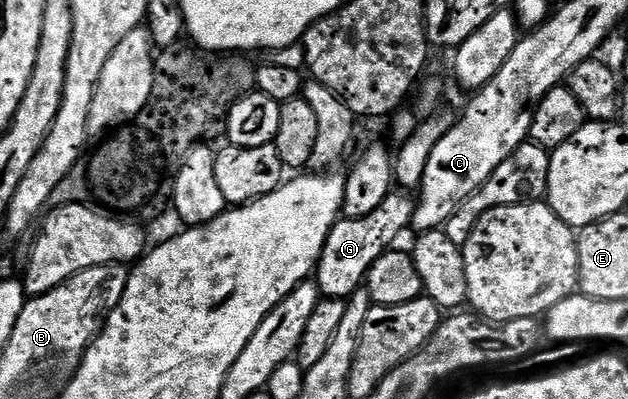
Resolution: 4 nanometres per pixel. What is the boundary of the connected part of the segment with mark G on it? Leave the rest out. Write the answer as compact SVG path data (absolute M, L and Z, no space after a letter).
M394 190L387 198L383 198L379 210L371 210L371 214L363 218L338 219L327 234L327 242L315 269L315 283L320 288L322 297L334 296L345 300L364 285L365 276L373 263L396 245L393 243L405 227L408 229L412 225L414 203L412 195Z

